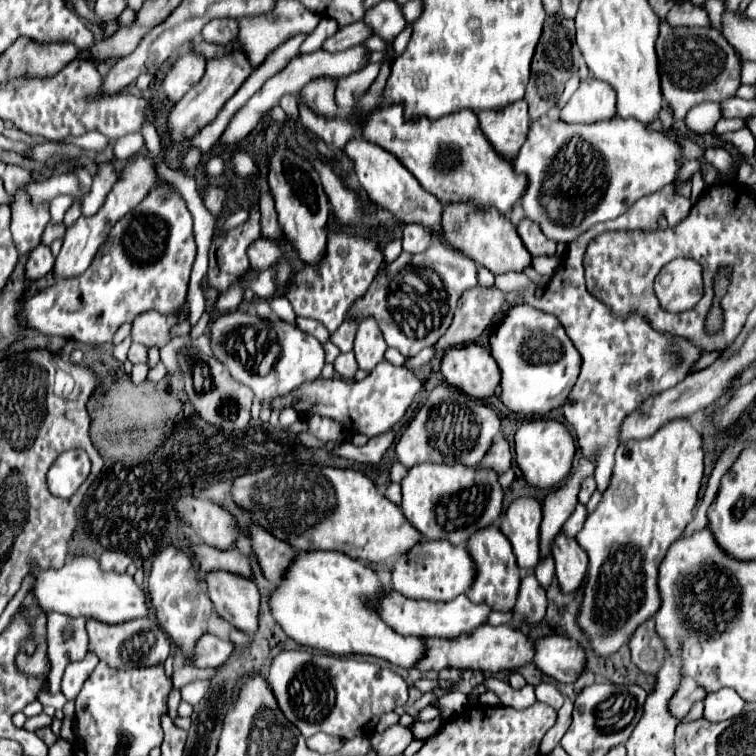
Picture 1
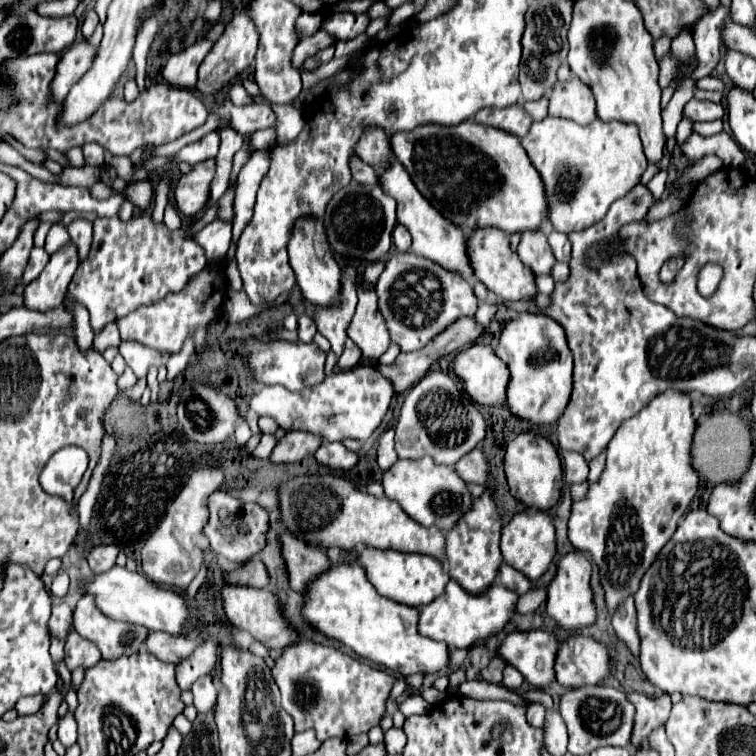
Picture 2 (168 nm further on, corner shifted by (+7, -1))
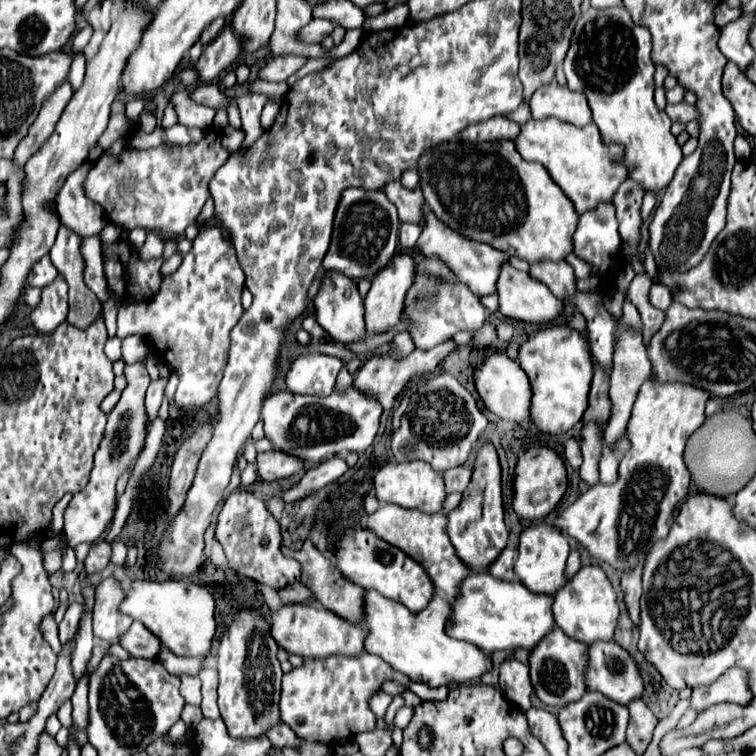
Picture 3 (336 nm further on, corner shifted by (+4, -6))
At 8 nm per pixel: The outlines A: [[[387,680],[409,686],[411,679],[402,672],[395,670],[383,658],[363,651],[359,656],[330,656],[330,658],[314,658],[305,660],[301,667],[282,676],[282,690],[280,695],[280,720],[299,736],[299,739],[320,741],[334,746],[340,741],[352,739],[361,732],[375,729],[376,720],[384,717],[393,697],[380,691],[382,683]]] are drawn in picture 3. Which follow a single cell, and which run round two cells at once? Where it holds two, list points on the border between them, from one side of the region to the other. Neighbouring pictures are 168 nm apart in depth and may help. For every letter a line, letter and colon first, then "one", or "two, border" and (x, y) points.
A: two, border (379, 691), (377, 690), (367, 700), (368, 707), (376, 719)

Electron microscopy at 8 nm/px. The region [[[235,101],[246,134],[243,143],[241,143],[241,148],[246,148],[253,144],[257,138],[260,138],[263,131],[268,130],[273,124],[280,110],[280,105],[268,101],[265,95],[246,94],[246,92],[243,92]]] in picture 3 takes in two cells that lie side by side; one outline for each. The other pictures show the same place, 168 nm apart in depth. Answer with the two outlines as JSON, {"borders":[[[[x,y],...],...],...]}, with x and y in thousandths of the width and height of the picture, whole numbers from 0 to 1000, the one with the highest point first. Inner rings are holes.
{"borders":[[[[321,122],[311,134],[316,143],[320,168],[325,177],[321,189],[319,189],[319,196],[325,196],[347,180],[349,171],[345,168],[344,155],[354,131],[351,126]]],[[[361,134],[352,135],[348,147],[345,147],[344,155],[344,164],[349,172],[354,172],[354,169],[361,164],[369,146],[369,138],[364,138]]]]}

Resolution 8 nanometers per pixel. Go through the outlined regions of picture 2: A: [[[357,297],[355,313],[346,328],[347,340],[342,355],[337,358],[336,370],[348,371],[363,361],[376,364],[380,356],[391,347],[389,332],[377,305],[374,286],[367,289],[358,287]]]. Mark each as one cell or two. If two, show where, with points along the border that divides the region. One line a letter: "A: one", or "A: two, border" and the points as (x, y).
A: two, border (347, 338), (359, 349), (364, 360)

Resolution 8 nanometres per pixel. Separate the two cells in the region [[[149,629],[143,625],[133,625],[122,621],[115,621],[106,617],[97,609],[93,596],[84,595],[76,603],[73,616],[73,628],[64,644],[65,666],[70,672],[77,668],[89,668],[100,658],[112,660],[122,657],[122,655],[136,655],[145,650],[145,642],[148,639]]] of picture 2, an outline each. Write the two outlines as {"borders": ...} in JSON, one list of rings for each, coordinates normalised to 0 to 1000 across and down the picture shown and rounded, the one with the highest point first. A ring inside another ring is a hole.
{"borders":[[[[111,787],[108,792],[101,798],[97,815],[97,831],[99,836],[116,845],[120,851],[126,851],[132,860],[134,870],[148,873],[161,869],[161,866],[180,866],[185,861],[192,860],[192,849],[196,845],[197,832],[189,827],[176,827],[161,821],[152,821],[140,816],[128,806],[123,788]]],[[[94,832],[89,849],[85,852],[86,881],[93,889],[102,884],[118,884],[132,874],[134,865],[126,851],[120,851],[116,845],[111,845]]]]}

